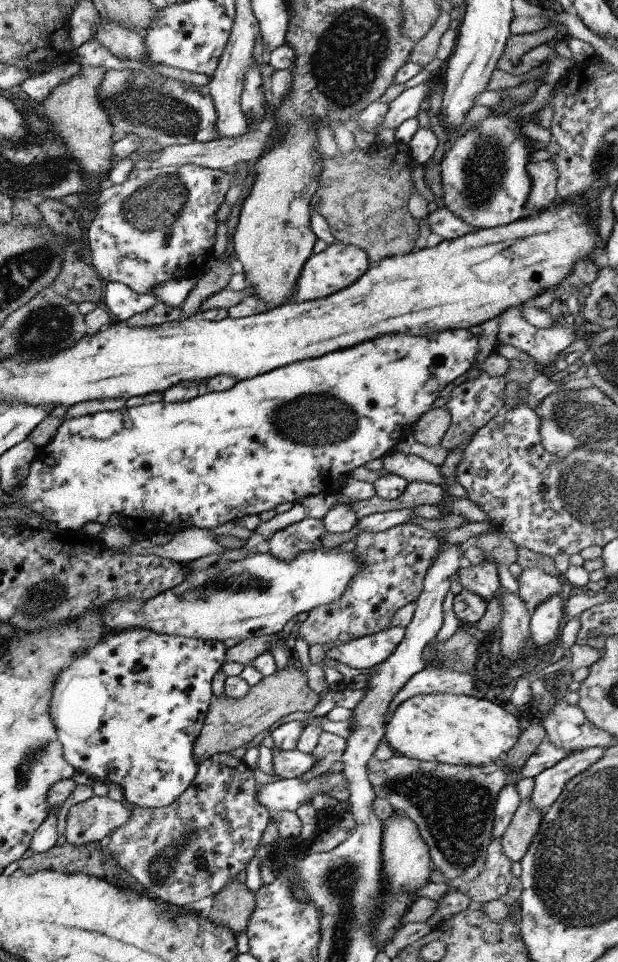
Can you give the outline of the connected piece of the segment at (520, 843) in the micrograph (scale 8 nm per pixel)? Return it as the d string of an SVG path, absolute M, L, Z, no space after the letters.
M529 798L520 800L505 832L499 839L501 852L511 863L519 862L523 858L531 839L537 832L542 813L535 806L531 806Z

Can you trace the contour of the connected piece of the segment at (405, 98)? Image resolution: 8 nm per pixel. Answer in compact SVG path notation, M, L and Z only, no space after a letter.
M429 79L427 83L422 82L402 91L392 101L388 102L388 109L381 118L381 124L371 132L376 135L381 130L393 130L403 120L415 117L419 108L421 108L421 102L427 98L427 94L429 94L433 85L434 81Z

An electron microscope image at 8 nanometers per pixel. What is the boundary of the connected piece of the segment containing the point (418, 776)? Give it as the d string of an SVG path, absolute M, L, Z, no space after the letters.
M393 753L387 760L377 760L374 757L369 759L367 780L369 780L375 797L387 800L395 811L404 813L409 820L415 822L423 842L427 845L433 868L447 880L461 878L462 888L464 888L483 870L485 848L491 838L495 798L506 783L505 778L509 774L509 770L503 766L506 759L506 756L503 755L495 762L485 764L485 766L461 766L439 761L420 761Z

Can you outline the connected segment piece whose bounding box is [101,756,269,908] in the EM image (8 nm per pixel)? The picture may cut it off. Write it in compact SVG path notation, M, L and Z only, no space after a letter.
M210 756L207 760L203 760L197 765L195 776L193 780L189 782L189 786L167 806L161 808L149 809L148 807L133 806L131 808L131 814L127 816L127 822L123 822L123 826L115 828L111 834L109 834L108 839L106 839L101 846L103 853L106 856L111 856L117 866L122 870L122 872L127 875L131 883L141 890L145 891L150 896L157 898L163 903L185 908L187 904L192 902L197 902L201 898L207 898L207 896L213 896L216 892L219 892L223 888L223 884L227 884L229 880L236 880L237 874L241 870L245 870L247 862L253 858L255 850L258 848L259 838L261 838L261 832L265 830L265 826L269 823L269 812L265 810L261 804L257 804L255 800L255 788L257 784L253 779L252 772L246 767L242 759L237 759L237 765L235 767L227 766L215 766L215 756Z

